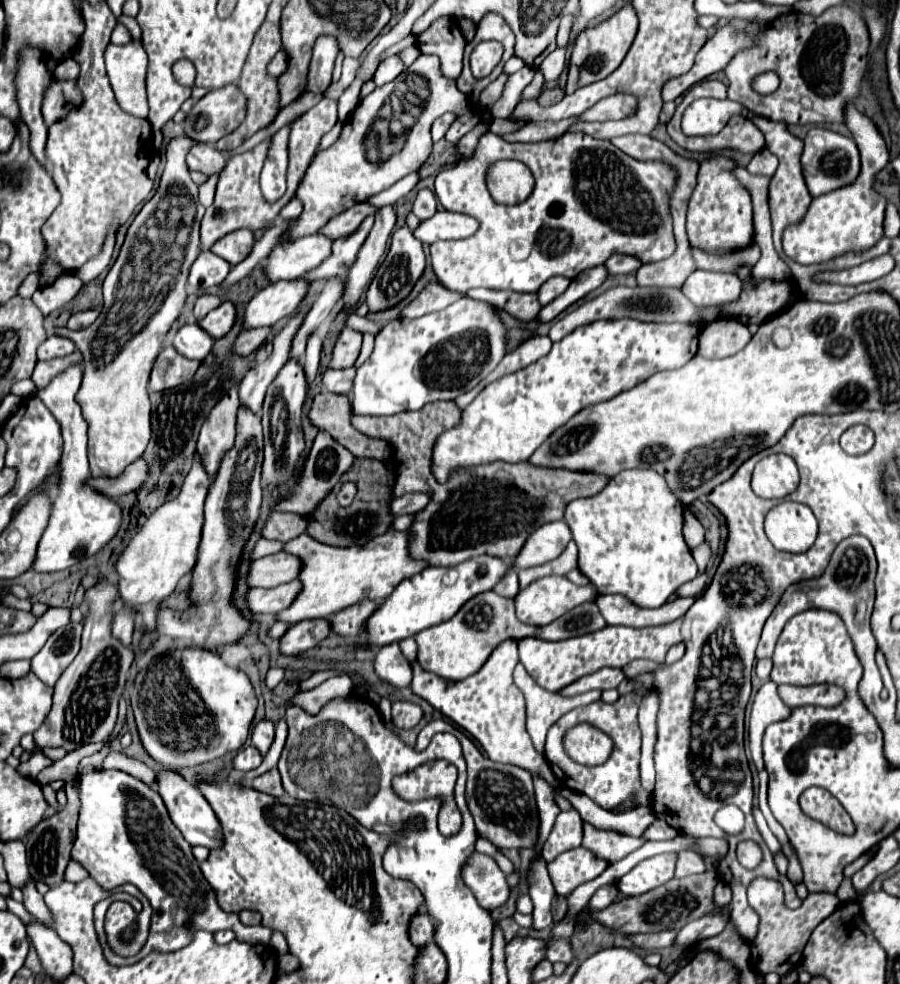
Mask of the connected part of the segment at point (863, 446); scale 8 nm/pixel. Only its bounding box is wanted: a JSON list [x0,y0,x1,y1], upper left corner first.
[841,425,873,455]

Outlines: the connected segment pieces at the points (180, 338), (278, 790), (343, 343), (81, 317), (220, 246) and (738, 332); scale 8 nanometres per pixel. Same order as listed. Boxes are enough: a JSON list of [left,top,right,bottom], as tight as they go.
[[173,325,213,361],[251,767,283,797],[329,327,363,369],[67,309,99,331],[211,229,255,265],[699,319,759,359]]

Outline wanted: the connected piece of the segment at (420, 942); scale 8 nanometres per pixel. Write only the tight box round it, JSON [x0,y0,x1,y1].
[409,913,435,947]

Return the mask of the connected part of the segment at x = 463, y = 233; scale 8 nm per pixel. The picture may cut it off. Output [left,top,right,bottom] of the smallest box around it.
[413,211,477,243]

